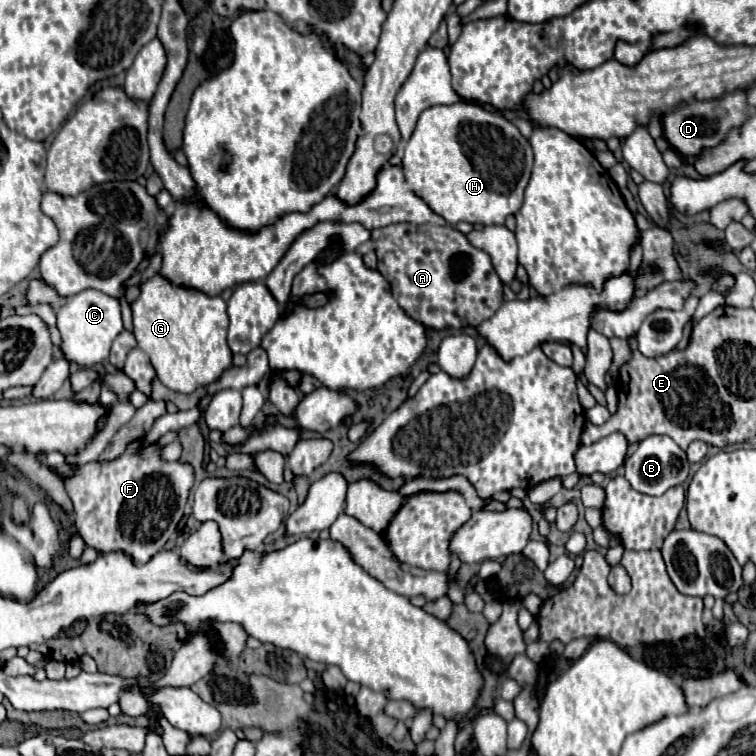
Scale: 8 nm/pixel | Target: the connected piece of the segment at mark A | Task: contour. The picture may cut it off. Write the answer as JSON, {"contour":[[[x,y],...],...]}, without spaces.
{"contour":[[[394,223],[372,229],[378,271],[388,281],[404,313],[430,329],[476,327],[502,305],[502,281],[492,269],[488,253],[476,249],[464,233],[452,227]]]}

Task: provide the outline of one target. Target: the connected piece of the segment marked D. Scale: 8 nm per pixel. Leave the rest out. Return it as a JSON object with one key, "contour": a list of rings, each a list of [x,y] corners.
{"contour":[[[734,91],[734,93],[728,93],[722,99],[714,99],[714,101],[694,101],[690,105],[680,105],[676,111],[666,113],[662,117],[664,137],[678,153],[694,157],[700,153],[702,147],[718,145],[732,127],[742,125],[748,119],[746,107],[748,107],[748,103],[746,103],[744,91]]]}

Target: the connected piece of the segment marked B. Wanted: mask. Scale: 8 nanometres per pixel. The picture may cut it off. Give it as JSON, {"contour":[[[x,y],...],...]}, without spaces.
{"contour":[[[650,435],[638,445],[638,449],[630,455],[624,467],[626,467],[626,479],[636,491],[644,495],[664,495],[670,487],[684,483],[684,479],[688,477],[690,463],[686,459],[686,453],[670,437]]]}

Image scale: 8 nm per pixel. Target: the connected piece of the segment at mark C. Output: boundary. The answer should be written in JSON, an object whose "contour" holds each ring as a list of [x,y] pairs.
{"contour":[[[86,289],[72,295],[62,307],[56,311],[56,327],[62,337],[62,353],[70,363],[80,367],[92,367],[108,359],[110,345],[116,335],[124,329],[120,317],[120,301],[108,297],[96,289]]]}

